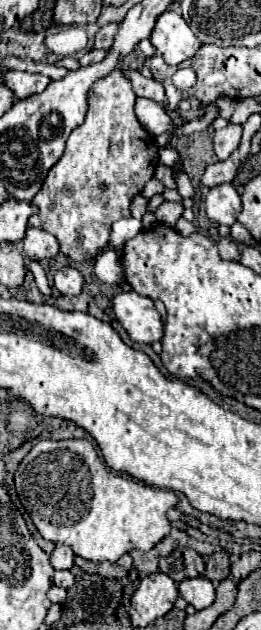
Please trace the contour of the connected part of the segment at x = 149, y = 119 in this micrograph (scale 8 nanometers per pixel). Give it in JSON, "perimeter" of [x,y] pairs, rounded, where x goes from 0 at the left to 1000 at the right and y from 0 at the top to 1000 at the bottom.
{"perimeter":[[[521,156],[521,184],[529,184],[536,197],[552,197],[582,216],[605,216],[628,210],[651,210],[667,216],[728,216],[736,210],[789,206],[835,181],[828,181],[820,168],[797,168],[774,190],[743,190],[743,194],[674,200],[674,197],[659,197],[659,190],[644,190],[644,181],[628,178],[628,171],[613,171],[590,159]]]}

